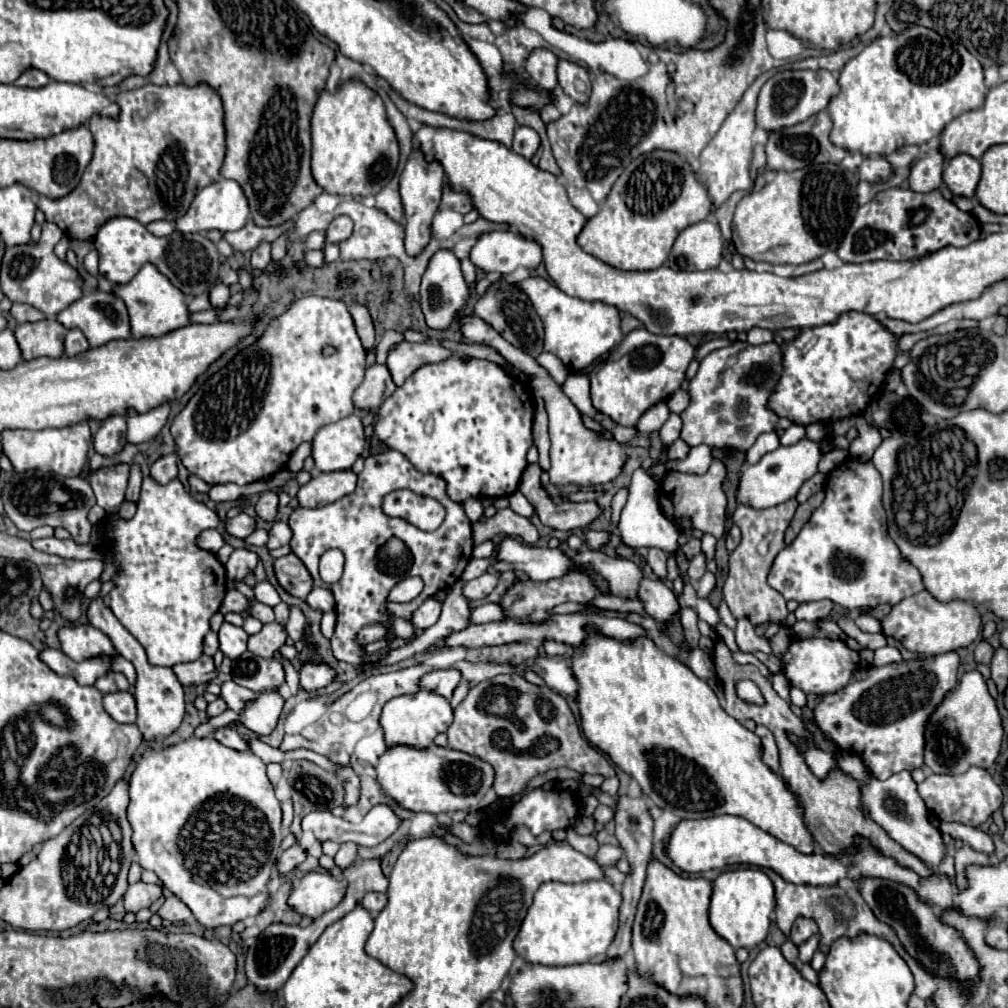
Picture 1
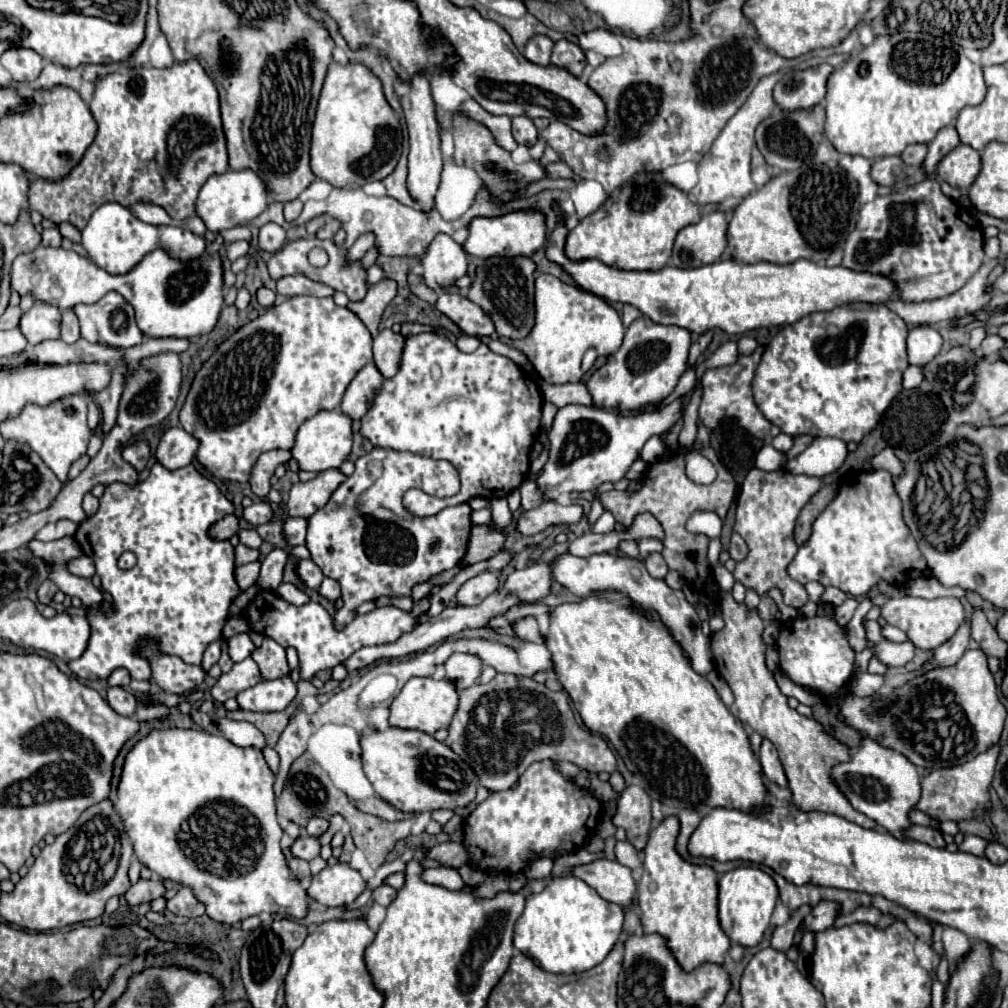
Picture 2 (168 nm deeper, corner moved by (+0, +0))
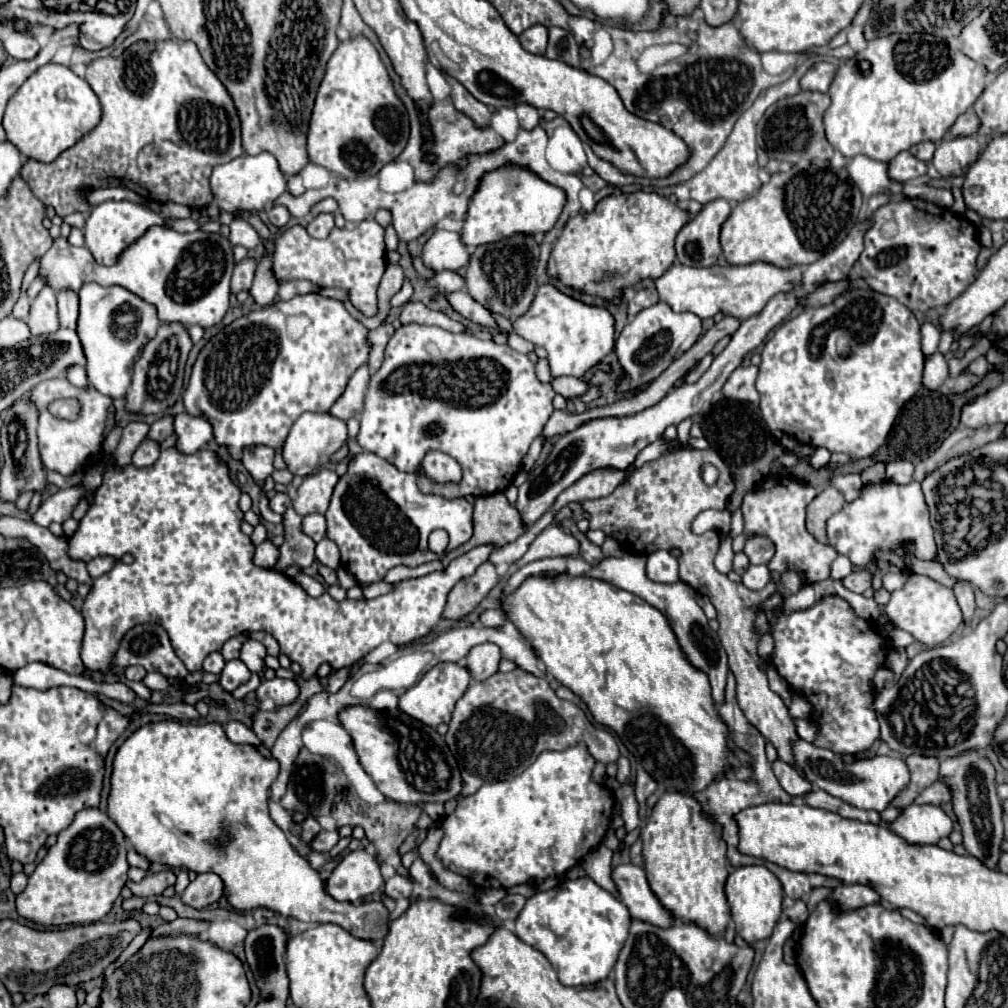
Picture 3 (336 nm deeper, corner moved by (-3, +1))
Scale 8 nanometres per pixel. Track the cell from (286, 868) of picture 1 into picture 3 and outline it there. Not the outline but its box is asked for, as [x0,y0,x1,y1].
[311,830,339,852]

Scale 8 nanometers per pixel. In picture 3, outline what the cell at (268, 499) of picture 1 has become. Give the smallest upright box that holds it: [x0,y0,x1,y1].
[243,446,275,482]

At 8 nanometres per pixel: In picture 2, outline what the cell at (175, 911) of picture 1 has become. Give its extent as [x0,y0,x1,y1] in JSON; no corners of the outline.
[168,887,204,917]

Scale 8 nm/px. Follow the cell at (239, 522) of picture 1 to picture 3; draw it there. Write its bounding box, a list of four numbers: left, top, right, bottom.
[269,492,291,514]

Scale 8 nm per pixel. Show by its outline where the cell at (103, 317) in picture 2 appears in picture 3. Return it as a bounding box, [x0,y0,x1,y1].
[77,282,159,398]

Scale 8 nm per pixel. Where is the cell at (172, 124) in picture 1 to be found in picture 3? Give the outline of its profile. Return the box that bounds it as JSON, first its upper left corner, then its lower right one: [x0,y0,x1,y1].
[21,42,243,216]

